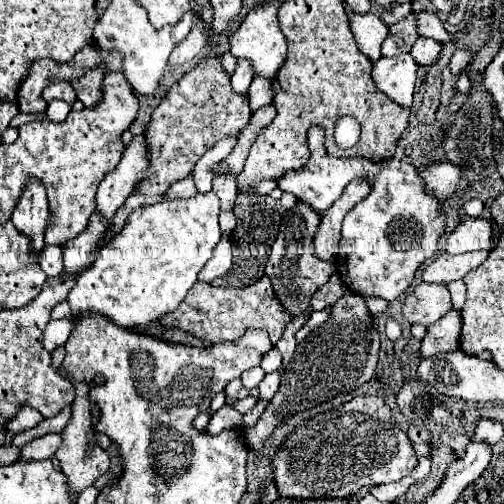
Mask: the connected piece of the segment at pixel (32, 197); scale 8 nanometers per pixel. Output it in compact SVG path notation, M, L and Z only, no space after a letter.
M30 179L26 183L12 211L12 223L32 239L32 249L38 255L44 247L44 231L48 223L48 199L40 179Z

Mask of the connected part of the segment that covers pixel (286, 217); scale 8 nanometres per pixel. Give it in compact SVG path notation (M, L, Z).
M296 203L292 209L288 209L282 215L282 223L280 223L280 231L278 237L270 249L270 257L266 261L266 275L272 281L272 289L282 305L284 311L288 311L292 317L296 315L310 315L312 307L312 295L328 283L330 275L336 271L334 263L328 261L320 261L314 257L312 253L312 237L316 233L316 225L320 223L320 215L316 215L314 209L308 209L308 205L304 203Z

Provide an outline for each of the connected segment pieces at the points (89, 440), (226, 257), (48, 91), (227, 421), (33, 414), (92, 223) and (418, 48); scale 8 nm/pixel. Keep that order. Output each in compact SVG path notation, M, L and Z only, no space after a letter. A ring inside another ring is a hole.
M76 383L76 399L72 405L72 419L66 425L62 435L62 445L56 451L56 459L62 465L62 473L68 477L68 483L76 493L82 493L86 487L90 487L102 473L106 473L110 465L110 457L100 445L96 443L94 429L92 429L92 419L90 419L90 403L88 403L88 385L86 383Z
M222 239L214 249L212 259L204 265L198 277L202 277L204 281L212 281L212 277L224 275L230 269L230 265L232 265L232 243L230 239Z
M58 81L58 83L48 85L48 87L42 91L42 99L44 99L46 103L50 103L50 101L54 101L54 99L62 99L62 101L66 101L68 105L72 105L72 103L76 101L76 95L74 95L74 89L72 89L70 83Z
M224 404L220 411L216 411L214 413L214 417L210 419L210 423L208 423L208 427L206 427L206 433L210 433L210 435L216 435L216 433L220 433L220 431L224 431L224 429L240 429L243 422L243 415L237 412L236 410L229 409L229 407Z
M24 407L24 409L18 413L18 417L12 419L12 423L8 425L8 429L10 429L12 433L22 433L22 431L26 431L26 429L38 425L42 419L44 419L42 413L38 413L36 409Z
M94 211L88 221L88 227L76 239L68 241L62 247L66 275L74 277L86 271L96 261L96 249L100 247L100 241L104 241L108 229L110 229L110 221L100 217L98 211Z
M418 37L410 55L414 57L414 61L418 65L432 65L438 59L438 53L442 49L442 43L436 39L428 39L428 37Z

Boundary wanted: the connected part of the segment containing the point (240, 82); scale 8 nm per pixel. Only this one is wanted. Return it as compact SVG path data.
M240 57L238 63L236 63L236 71L234 71L232 77L230 77L232 89L234 89L236 93L246 93L248 87L250 87L252 77L254 77L254 67L252 67L252 63L250 63L248 59L242 59L242 57Z

